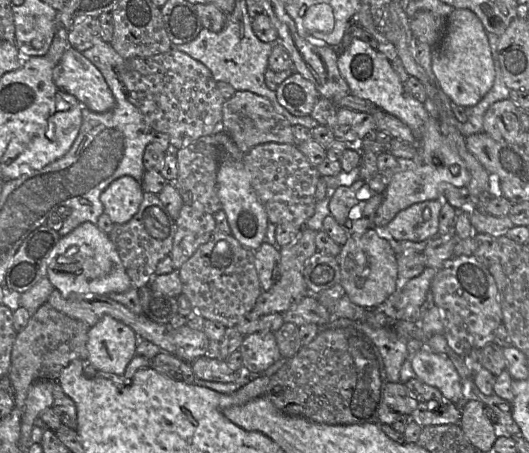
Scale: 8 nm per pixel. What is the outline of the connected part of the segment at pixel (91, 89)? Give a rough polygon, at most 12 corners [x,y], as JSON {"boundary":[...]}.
{"boundary":[[68,46],[56,85],[98,113],[115,105],[99,69]]}

